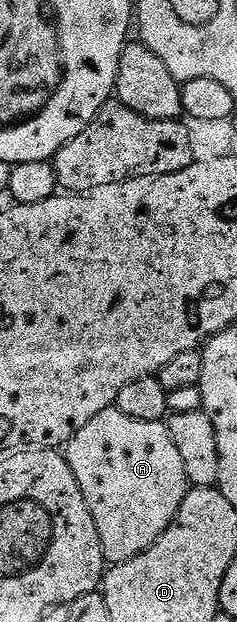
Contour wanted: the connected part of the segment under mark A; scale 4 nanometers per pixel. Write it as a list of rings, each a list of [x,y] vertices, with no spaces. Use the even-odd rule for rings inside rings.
[[[117,406],[96,413],[80,433],[66,442],[64,454],[80,485],[80,493],[84,493],[88,513],[92,513],[92,521],[96,521],[102,552],[110,565],[132,561],[132,557],[147,551],[162,536],[164,529],[172,525],[187,491],[191,490],[184,473],[184,461],[180,461],[180,452],[176,449],[176,441],[172,441],[169,426],[165,422],[136,421],[136,417],[120,413]]]

